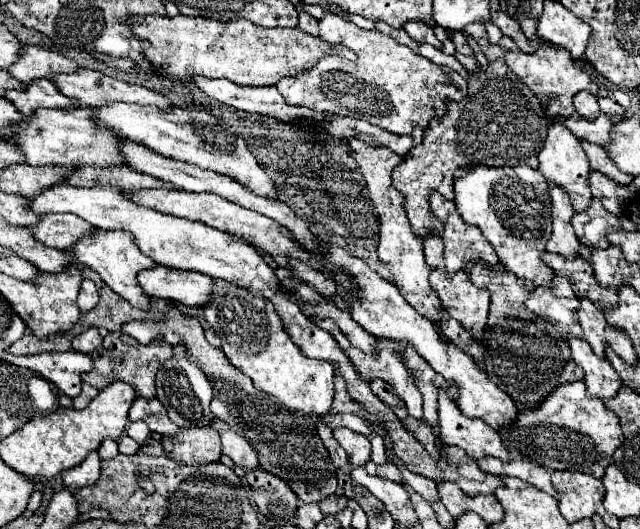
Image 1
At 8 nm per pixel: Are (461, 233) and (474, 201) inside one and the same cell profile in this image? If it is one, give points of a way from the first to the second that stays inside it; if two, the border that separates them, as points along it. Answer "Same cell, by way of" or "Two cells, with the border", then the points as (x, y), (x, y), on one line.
Two cells, with the border (454, 201), (461, 218), (467, 224), (476, 226), (481, 230), (489, 244), (493, 246), (499, 257), (499, 263)

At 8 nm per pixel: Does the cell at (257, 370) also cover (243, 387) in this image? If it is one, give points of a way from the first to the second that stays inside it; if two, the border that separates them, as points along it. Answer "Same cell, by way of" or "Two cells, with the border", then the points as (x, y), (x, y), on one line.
Two cells, with the border (221, 348), (229, 362), (235, 368), (241, 370), (245, 376), (251, 378), (253, 386), (257, 390), (274, 396), (288, 409), (296, 410)

